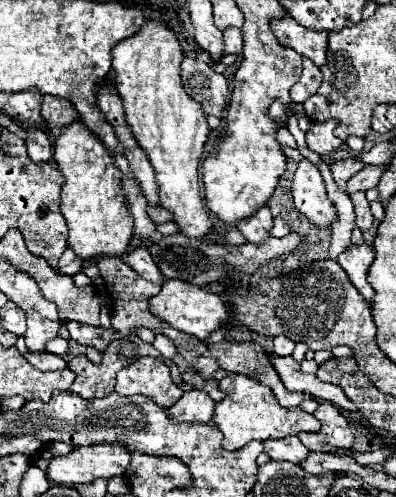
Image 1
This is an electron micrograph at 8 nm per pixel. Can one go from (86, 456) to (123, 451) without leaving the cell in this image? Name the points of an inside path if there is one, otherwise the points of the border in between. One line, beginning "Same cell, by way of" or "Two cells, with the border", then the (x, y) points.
Same cell, by way of (107, 458)

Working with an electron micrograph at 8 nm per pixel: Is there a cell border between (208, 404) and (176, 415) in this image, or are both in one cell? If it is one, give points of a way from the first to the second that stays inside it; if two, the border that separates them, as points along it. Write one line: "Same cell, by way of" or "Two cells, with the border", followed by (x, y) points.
Same cell, by way of (181, 406)

